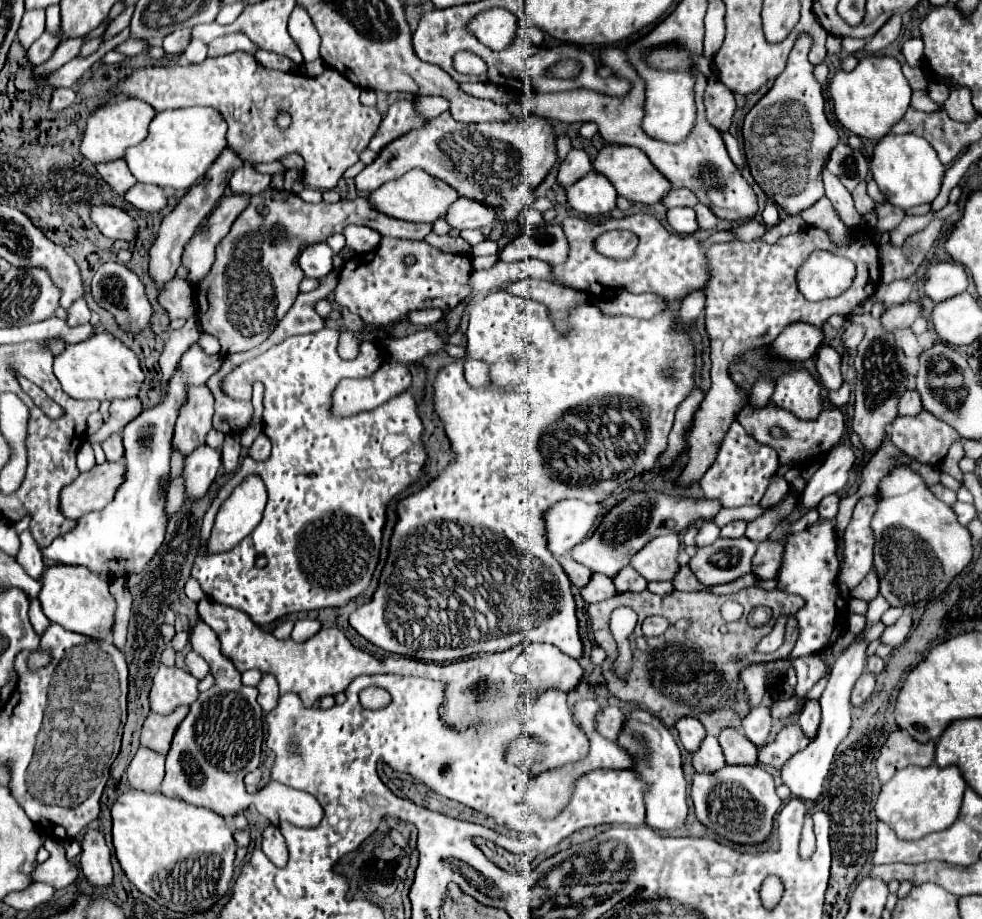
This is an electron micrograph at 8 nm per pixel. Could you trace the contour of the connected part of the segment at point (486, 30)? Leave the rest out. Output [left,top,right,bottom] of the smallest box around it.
[471,9,518,51]

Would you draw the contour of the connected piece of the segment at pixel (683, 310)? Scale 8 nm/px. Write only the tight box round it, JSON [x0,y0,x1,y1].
[680,291,702,325]

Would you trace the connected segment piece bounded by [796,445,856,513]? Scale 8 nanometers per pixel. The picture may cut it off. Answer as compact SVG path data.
M846 445L832 447L826 461L820 465L820 469L808 481L800 501L796 503L796 509L802 513L812 511L826 495L838 493L848 483L854 461L856 461L856 457L854 457L852 447L846 447Z

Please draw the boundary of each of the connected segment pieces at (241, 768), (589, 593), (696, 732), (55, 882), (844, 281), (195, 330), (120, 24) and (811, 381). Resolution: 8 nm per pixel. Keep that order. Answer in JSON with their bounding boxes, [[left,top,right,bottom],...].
[[160,616,264,819],[580,573,616,603],[676,717,706,751],[34,839,78,889],[798,251,856,301],[160,317,202,391],[104,5,134,39],[772,366,822,419]]

